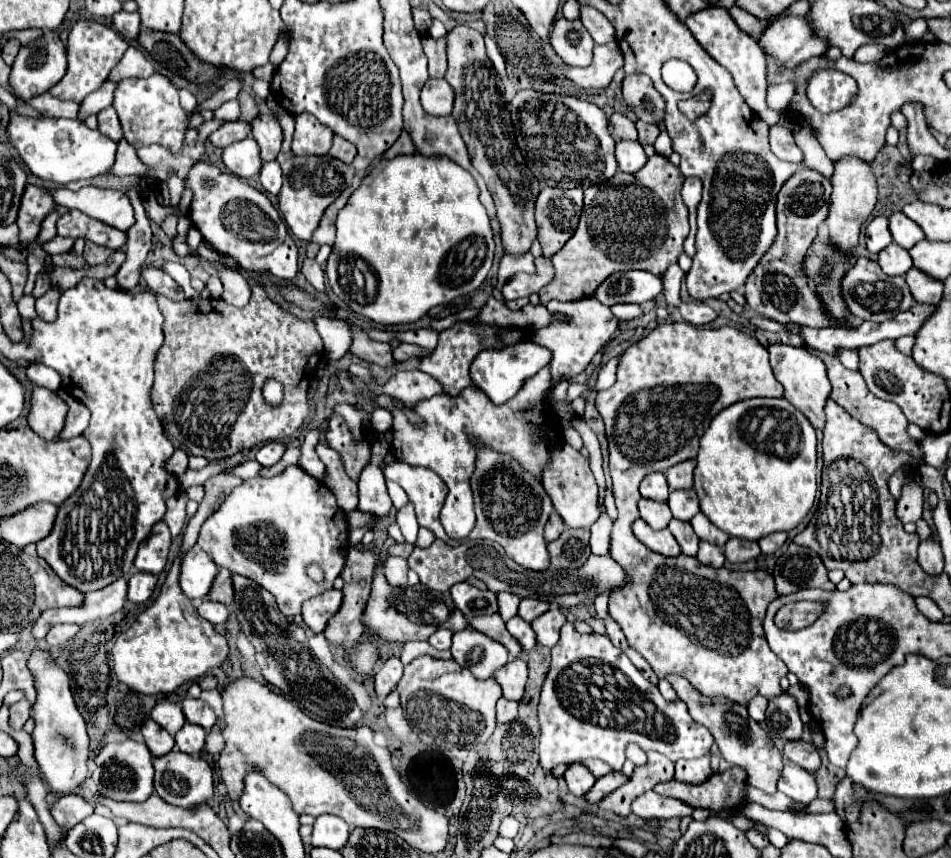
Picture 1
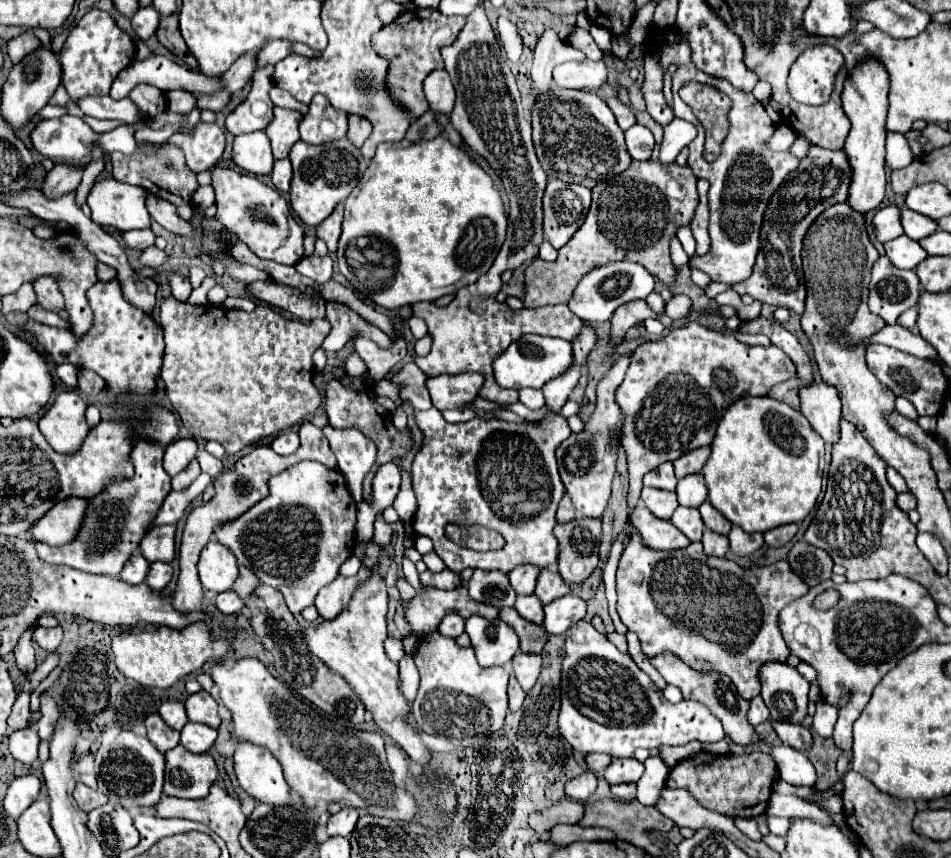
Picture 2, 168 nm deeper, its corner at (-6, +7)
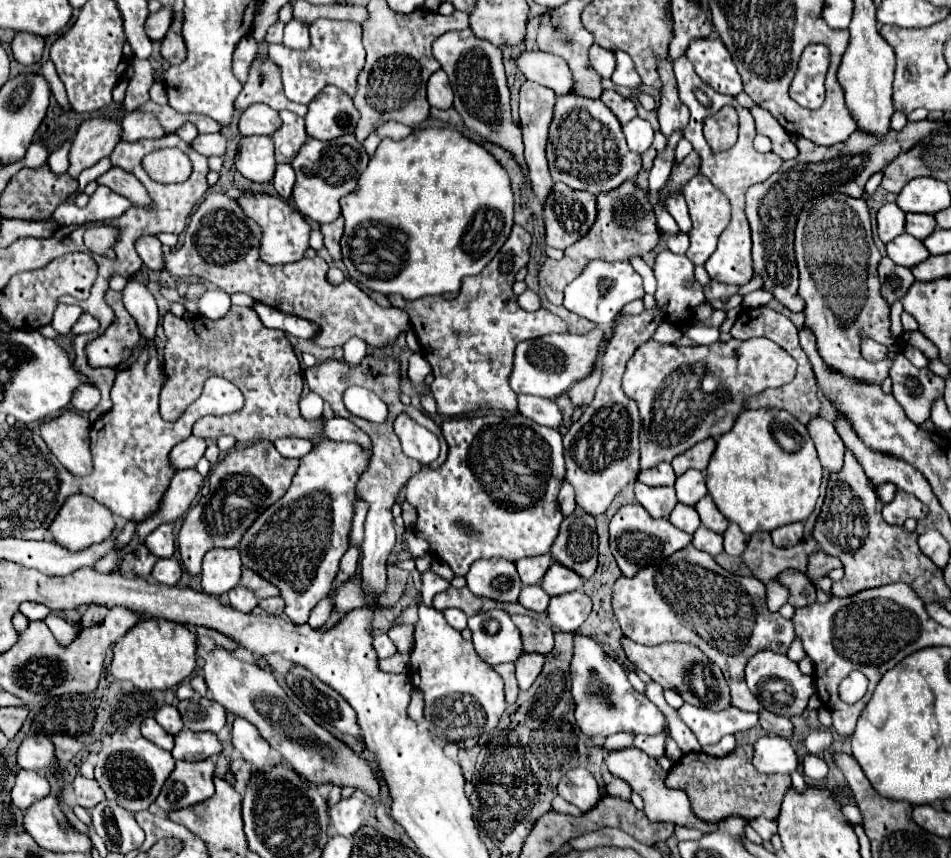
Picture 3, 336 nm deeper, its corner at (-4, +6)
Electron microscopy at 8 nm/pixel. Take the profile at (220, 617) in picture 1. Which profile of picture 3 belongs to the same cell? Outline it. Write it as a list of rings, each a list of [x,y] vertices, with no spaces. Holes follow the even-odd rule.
[[[237,586],[229,592],[229,600],[231,600],[231,606],[239,612],[251,612],[257,608],[257,598],[251,590],[243,588],[243,586]]]

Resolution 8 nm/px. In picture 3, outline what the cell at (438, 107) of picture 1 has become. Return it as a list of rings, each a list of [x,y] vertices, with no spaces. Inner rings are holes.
[[[437,70],[429,82],[427,82],[427,100],[431,106],[439,110],[447,110],[453,104],[453,90],[449,86],[447,74],[443,70]]]

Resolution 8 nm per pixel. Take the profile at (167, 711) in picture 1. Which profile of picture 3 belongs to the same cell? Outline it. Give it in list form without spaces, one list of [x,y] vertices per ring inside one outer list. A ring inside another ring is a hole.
[[[163,706],[159,708],[159,712],[155,714],[155,720],[169,732],[169,734],[177,734],[183,730],[183,722],[181,722],[181,716],[179,716],[179,710],[175,706]]]

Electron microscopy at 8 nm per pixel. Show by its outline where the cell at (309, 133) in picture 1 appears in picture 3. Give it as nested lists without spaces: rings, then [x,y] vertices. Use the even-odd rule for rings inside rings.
[[[325,86],[309,104],[305,116],[305,130],[309,138],[333,140],[343,134],[353,134],[359,120],[359,112],[353,100],[335,86]]]

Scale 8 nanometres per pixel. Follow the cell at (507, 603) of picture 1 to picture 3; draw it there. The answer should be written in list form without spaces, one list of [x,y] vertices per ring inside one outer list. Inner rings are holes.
[[[535,556],[535,558],[521,558],[515,562],[521,584],[523,586],[535,586],[541,582],[543,574],[547,572],[547,568],[551,566],[551,556]]]

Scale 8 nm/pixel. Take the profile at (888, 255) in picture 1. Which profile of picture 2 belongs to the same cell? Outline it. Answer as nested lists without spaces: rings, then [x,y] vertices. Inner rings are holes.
[[[901,235],[889,243],[885,243],[887,257],[899,269],[915,269],[923,259],[927,259],[927,251],[907,235]]]

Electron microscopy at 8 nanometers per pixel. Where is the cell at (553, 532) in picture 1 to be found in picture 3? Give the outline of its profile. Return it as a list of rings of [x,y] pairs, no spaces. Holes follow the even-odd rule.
[[[563,482],[563,486],[561,486],[559,506],[561,506],[563,516],[571,516],[571,512],[575,510],[575,494],[573,494],[573,488],[569,482]]]

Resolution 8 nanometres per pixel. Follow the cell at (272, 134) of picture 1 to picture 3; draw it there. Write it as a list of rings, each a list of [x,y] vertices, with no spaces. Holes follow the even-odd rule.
[[[281,110],[279,112],[283,124],[277,132],[271,134],[273,142],[275,142],[275,160],[277,162],[291,162],[299,148],[307,142],[307,132],[305,132],[305,122],[301,116],[289,112],[289,110]]]

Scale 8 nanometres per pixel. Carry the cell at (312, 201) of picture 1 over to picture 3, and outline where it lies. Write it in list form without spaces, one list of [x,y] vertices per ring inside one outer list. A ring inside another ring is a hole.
[[[353,134],[335,138],[329,142],[307,140],[301,146],[295,160],[291,162],[291,166],[297,174],[297,182],[293,188],[293,200],[295,200],[297,210],[305,218],[311,218],[319,224],[333,222],[341,214],[339,200],[355,190],[361,172],[367,168],[367,160],[369,160],[369,156],[367,156],[363,144],[357,142]]]

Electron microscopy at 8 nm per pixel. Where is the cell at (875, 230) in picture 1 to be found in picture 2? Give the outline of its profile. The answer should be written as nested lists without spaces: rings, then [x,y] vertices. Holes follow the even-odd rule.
[[[887,205],[879,209],[873,217],[873,227],[875,227],[875,237],[881,243],[887,243],[903,233],[901,227],[901,209],[897,205]]]

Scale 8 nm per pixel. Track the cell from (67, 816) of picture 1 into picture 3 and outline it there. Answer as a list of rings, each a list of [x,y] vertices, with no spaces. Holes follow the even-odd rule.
[[[77,776],[73,780],[73,790],[75,790],[77,804],[87,808],[87,810],[93,808],[95,804],[99,804],[105,798],[105,794],[99,788],[99,784],[95,780],[89,780],[89,778],[83,778],[83,776]]]

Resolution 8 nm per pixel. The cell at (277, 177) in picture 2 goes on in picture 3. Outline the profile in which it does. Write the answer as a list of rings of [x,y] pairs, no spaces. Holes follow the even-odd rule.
[[[277,164],[275,170],[275,178],[273,178],[273,186],[277,190],[277,194],[285,200],[291,198],[291,190],[295,184],[295,172],[291,168],[291,164]]]

